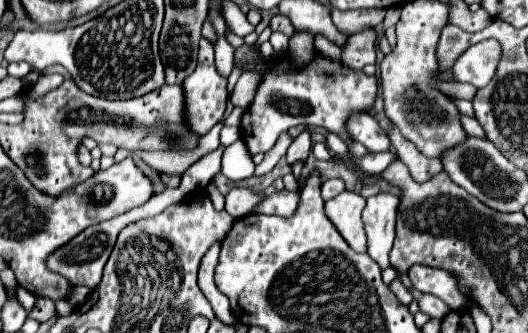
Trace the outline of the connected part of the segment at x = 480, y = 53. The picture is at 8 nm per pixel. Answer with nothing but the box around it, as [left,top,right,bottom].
[453,39,499,87]

